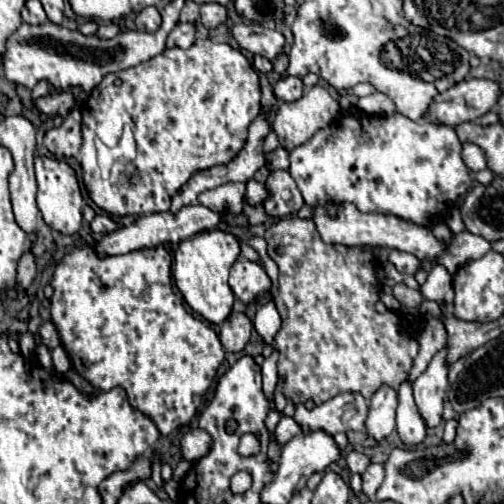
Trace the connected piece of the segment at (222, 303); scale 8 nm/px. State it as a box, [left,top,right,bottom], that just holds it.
[172,231,240,325]

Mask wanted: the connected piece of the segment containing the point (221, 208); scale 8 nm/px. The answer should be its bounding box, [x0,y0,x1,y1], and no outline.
[198,183,246,217]

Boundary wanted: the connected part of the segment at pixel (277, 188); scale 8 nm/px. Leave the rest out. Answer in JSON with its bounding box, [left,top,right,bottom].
[264,171,304,217]

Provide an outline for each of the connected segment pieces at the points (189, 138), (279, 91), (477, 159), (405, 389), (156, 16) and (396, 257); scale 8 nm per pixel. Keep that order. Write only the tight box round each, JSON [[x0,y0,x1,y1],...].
[[78,39,262,217],[274,77,304,101],[462,143,486,173],[396,381,426,445],[136,7,160,33],[388,249,420,275]]

